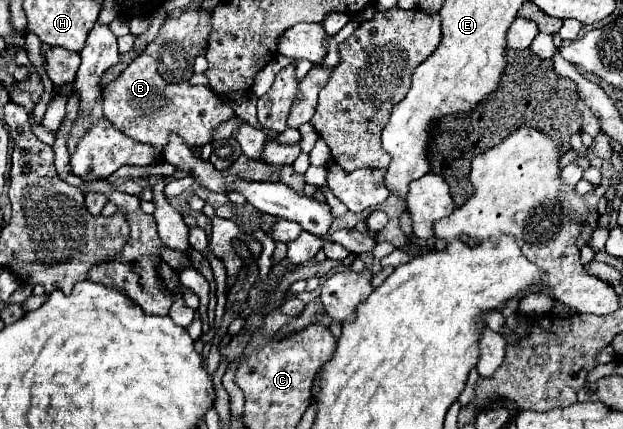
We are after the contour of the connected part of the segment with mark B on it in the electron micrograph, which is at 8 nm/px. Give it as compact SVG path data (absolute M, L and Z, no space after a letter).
M146 53L136 57L122 71L120 77L116 77L112 83L104 87L102 99L104 99L104 117L110 119L114 129L122 131L124 135L140 143L152 145L156 155L162 155L170 133L180 135L190 149L196 149L210 143L212 131L220 123L234 117L232 107L220 101L208 87L190 85L188 81L166 83L158 75L154 59L150 59L150 55Z

